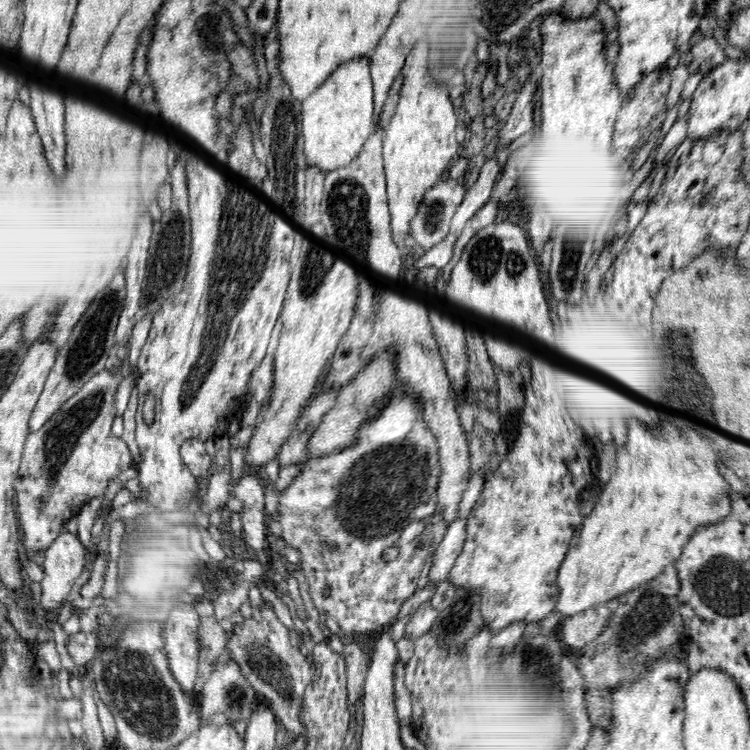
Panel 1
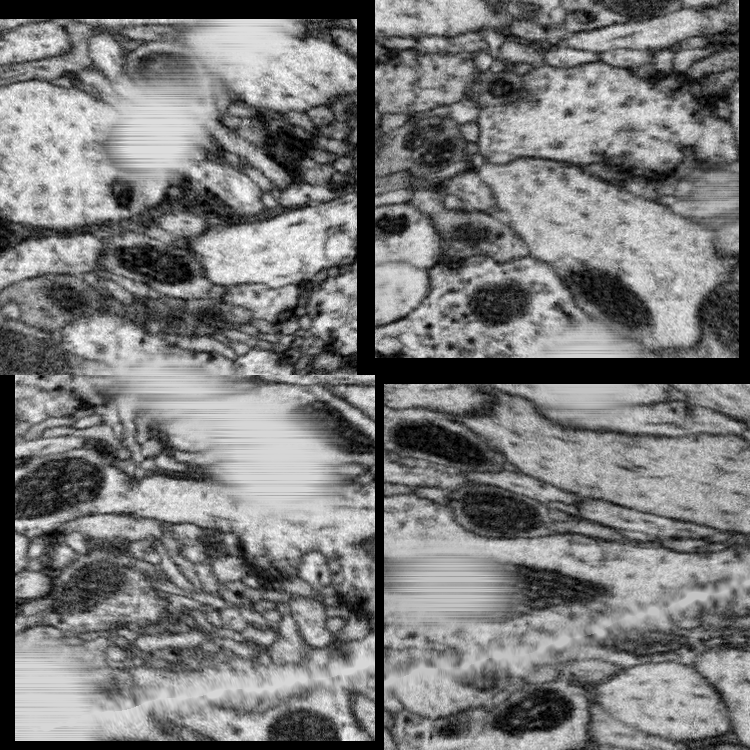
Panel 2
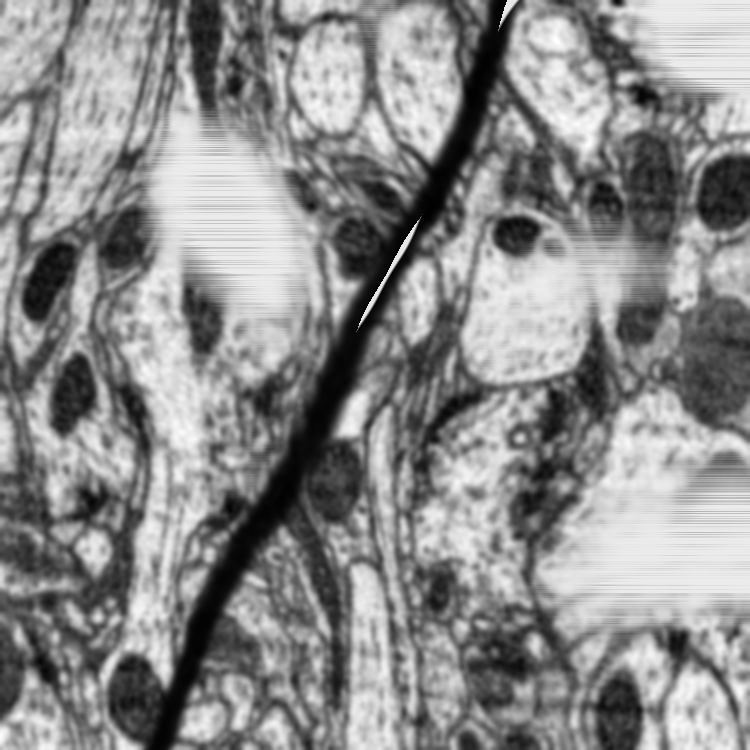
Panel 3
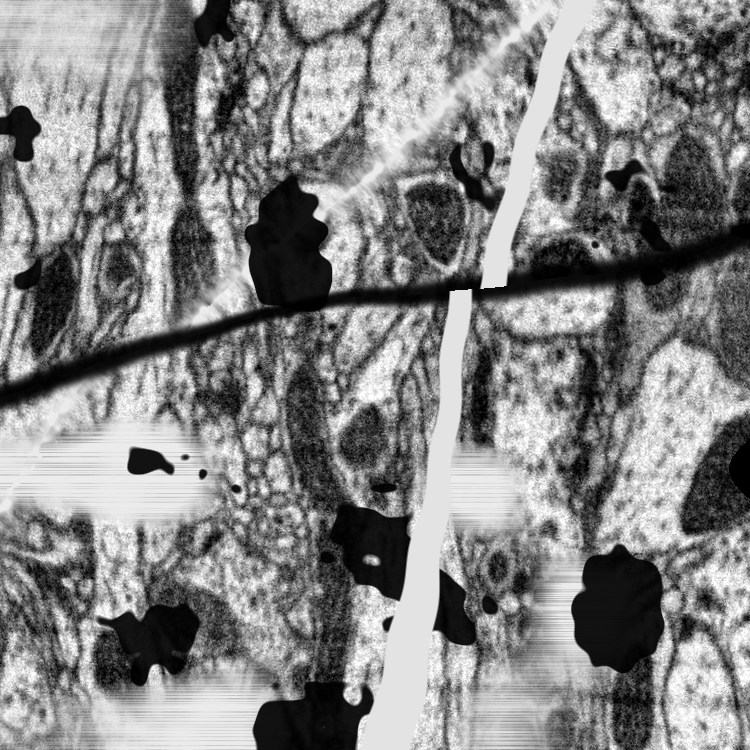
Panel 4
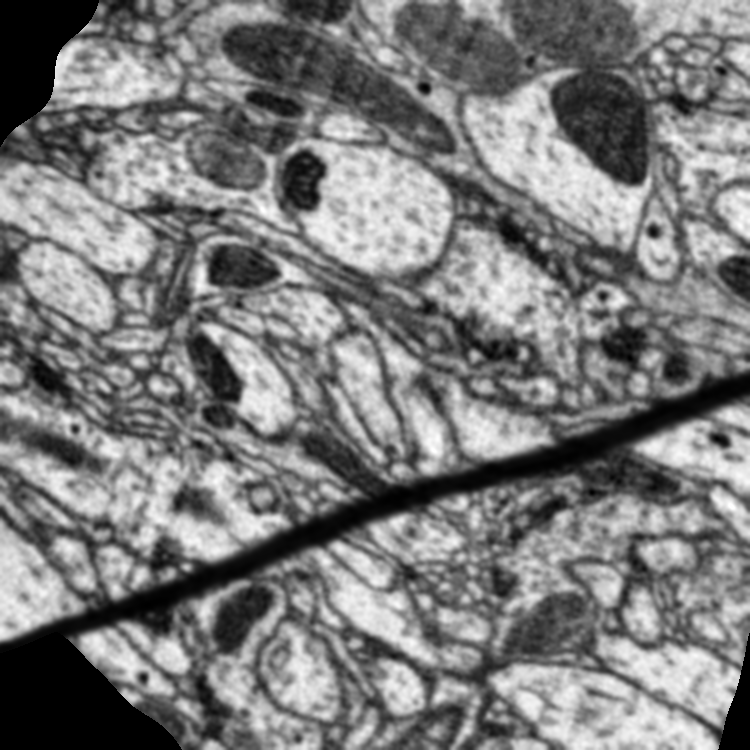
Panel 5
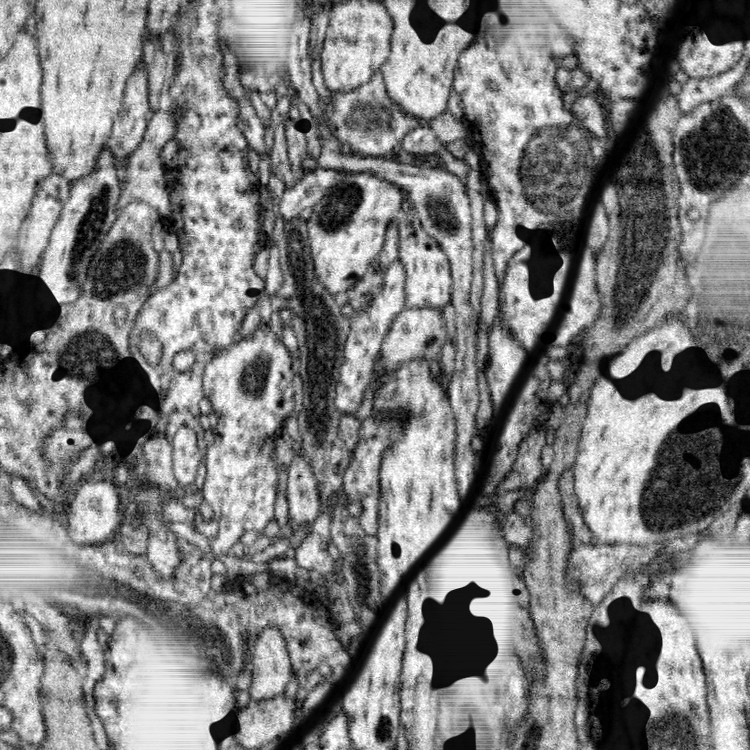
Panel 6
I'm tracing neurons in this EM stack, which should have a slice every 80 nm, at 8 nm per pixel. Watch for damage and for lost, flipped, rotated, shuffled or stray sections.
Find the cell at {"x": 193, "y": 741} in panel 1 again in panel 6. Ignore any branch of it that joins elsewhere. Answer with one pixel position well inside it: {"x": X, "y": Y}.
{"x": 260, "y": 721}

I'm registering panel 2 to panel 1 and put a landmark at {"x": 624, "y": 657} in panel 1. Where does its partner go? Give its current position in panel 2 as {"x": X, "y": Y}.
{"x": 429, "y": 217}

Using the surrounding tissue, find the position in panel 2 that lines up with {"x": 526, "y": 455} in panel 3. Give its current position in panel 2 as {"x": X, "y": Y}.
{"x": 667, "y": 157}

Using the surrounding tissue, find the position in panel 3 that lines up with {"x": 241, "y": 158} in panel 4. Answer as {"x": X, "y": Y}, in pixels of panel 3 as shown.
{"x": 260, "y": 123}

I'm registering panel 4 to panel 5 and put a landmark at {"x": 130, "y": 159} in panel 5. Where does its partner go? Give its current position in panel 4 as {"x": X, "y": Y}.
{"x": 504, "y": 78}

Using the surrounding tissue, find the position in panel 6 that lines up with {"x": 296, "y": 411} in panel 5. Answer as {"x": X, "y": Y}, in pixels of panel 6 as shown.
{"x": 338, "y": 306}

